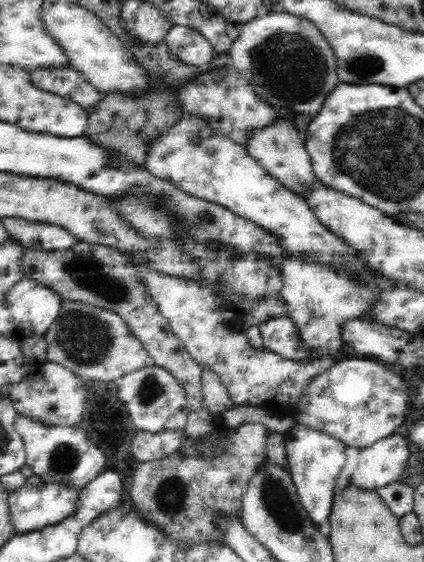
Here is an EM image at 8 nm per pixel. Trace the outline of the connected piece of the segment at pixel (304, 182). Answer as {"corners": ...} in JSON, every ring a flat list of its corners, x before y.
{"corners":[[283,116,269,127,255,129,247,140,247,153,259,163,259,166,269,175,275,177,283,187,306,200,306,196,321,184,312,169,312,162,306,152,304,140,298,135,298,130,287,122]]}

